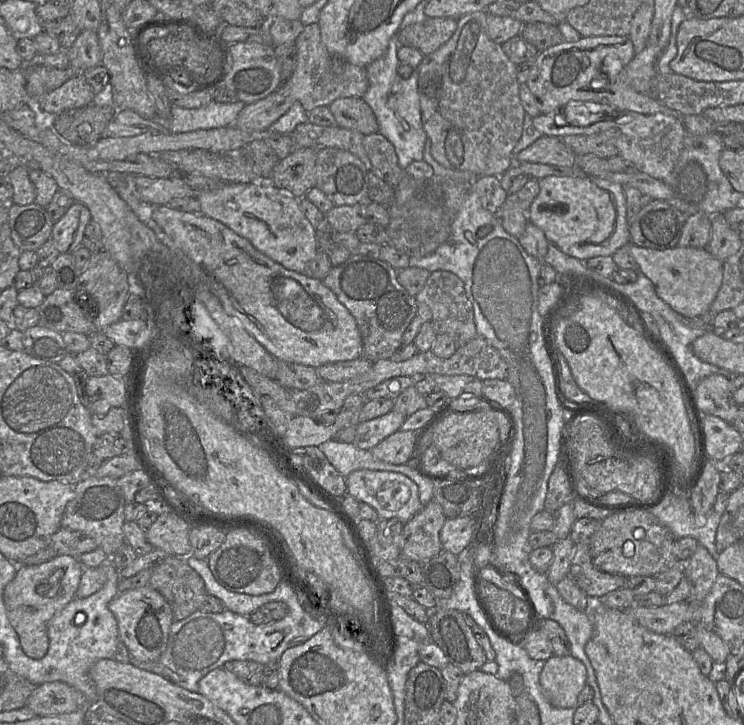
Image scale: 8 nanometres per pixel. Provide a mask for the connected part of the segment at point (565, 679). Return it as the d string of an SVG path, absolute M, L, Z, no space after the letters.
M552 655L540 673L540 686L549 703L556 708L577 708L577 697L586 685L585 665L571 655Z

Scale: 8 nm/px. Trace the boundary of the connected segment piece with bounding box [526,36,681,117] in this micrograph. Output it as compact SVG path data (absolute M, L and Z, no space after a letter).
M594 36L581 37L575 42L562 41L538 53L526 84L541 114L552 113L564 105L567 108L569 101L575 101L607 105L621 112L681 117L652 95L639 93L626 82L623 68L634 55L633 43L628 36Z

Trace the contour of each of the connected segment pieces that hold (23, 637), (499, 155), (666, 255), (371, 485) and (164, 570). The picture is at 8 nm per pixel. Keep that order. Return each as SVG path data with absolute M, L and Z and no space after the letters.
M58 555L38 565L18 565L15 577L3 590L3 600L8 620L28 657L41 659L46 655L49 647L48 622L76 597L83 570L78 557L70 555Z
M486 10L473 12L458 19L452 37L440 48L424 56L418 72L418 94L423 128L431 140L431 153L444 167L471 172L477 177L501 176L514 163L512 151L522 135L525 111L519 97L517 65L493 42L487 33Z
M632 242L626 245L637 262L638 269L653 283L657 295L675 312L684 318L698 318L708 312L723 278L723 262L713 256L708 248L675 247L654 250L639 247Z
M359 469L351 472L345 481L347 493L374 508L379 519L397 518L405 524L422 508L417 485L401 473Z
M166 558L152 569L148 584L166 599L176 621L197 611L208 594L203 579L184 558Z

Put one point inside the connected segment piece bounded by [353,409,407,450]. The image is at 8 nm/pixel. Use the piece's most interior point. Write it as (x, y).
(369, 433)

